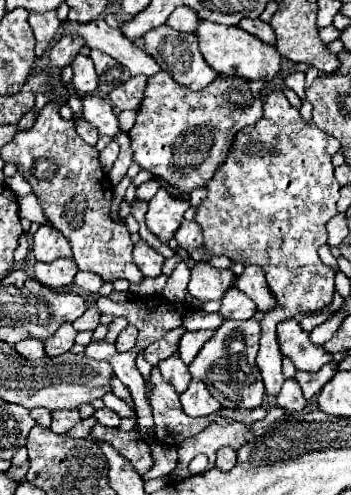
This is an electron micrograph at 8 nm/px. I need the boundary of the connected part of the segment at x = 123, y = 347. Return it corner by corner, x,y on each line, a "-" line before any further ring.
128,326
126,330
122,330
122,334
116,340
118,352
126,352
126,350
134,348
136,346
136,336
138,336
138,330
134,326

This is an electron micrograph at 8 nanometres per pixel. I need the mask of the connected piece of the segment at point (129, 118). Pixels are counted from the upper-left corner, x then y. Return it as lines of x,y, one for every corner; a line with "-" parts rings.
125,110
119,114
118,119
123,132
129,132
129,130
135,124
136,116
136,110

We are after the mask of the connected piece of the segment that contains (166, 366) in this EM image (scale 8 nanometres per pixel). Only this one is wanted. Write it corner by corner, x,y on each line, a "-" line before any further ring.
178,352
174,356
168,356
166,360
162,360
162,364
158,364
158,368
160,368
164,380
168,380
176,388
178,394
182,394
188,388
192,378
190,378
190,374
186,370
186,364
182,362

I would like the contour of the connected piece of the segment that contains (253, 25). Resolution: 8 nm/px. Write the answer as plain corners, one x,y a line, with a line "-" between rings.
244,16
238,26
240,26
242,30
246,30
248,34
254,34
256,38
260,38
260,40
266,42
266,44
276,44
276,38
274,38
274,32
272,32
270,24
262,22
260,18
252,20
252,18
246,18
246,16

